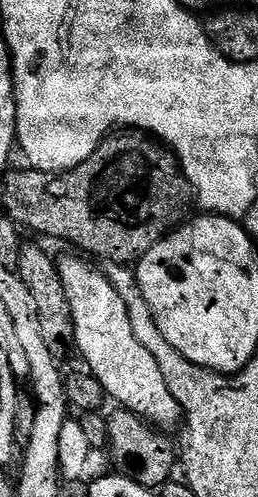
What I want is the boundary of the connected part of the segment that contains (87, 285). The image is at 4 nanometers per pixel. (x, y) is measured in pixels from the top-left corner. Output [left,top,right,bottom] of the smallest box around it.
[56,256,183,431]

